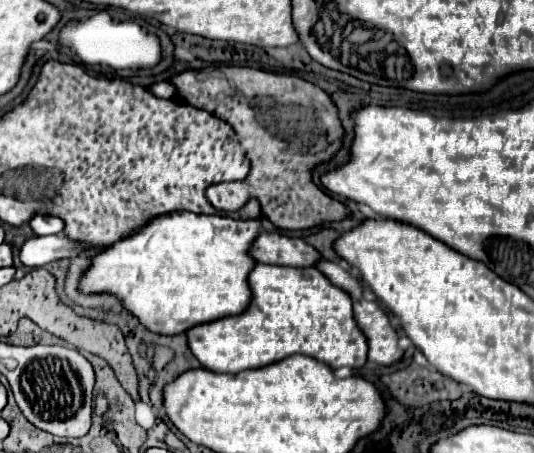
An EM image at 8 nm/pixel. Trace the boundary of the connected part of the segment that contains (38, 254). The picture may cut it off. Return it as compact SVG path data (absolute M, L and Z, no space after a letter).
M62 234L56 236L32 236L28 238L18 252L18 258L24 266L40 268L48 262L60 260L60 258L72 258L78 256L82 250L78 244L70 242Z

